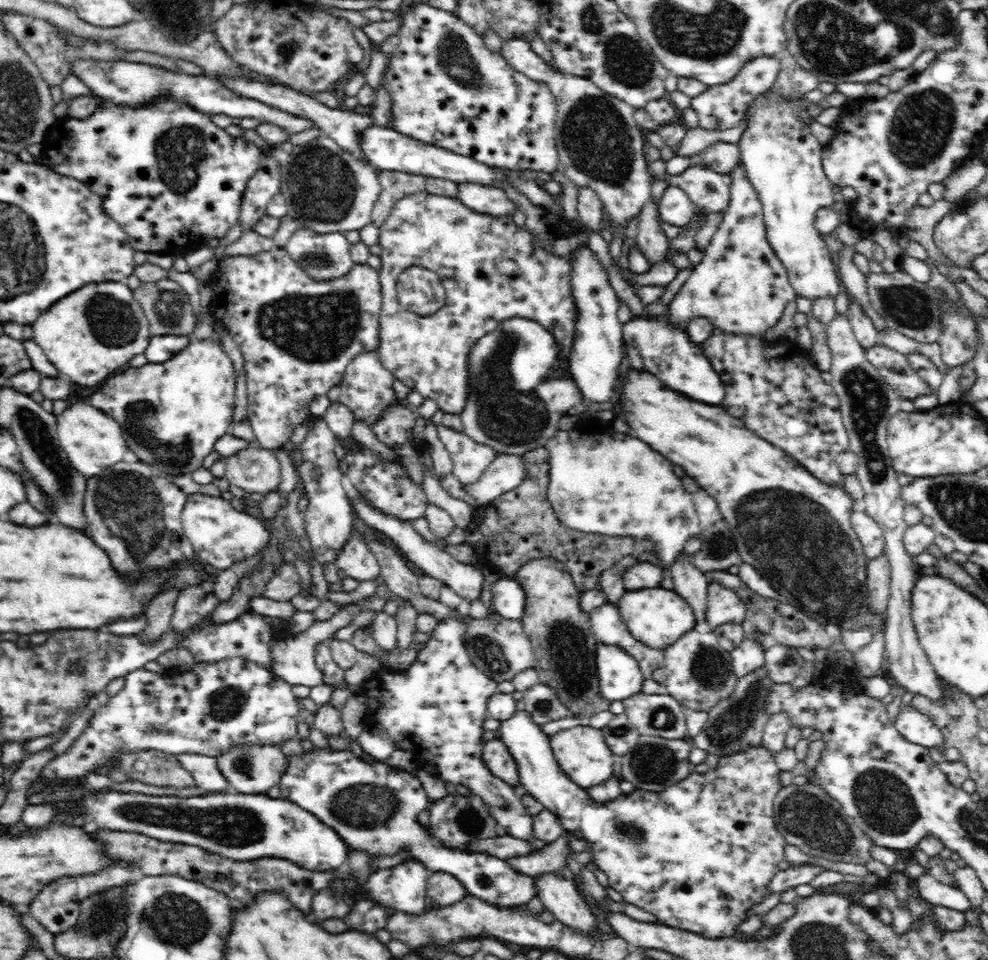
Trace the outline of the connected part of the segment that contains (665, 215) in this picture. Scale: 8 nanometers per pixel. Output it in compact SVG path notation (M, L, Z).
M669 186L664 190L657 204L659 218L674 226L685 226L694 219L700 208L677 186Z

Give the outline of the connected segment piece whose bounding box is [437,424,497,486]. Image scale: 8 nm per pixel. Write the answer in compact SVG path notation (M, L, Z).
M440 424L437 426L437 434L450 454L452 473L463 486L474 484L496 458L496 451L491 446L474 442L464 432Z

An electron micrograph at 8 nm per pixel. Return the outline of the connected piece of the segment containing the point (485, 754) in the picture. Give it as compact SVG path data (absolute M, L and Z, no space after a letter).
M494 738L485 742L481 751L481 758L486 769L489 769L492 775L500 778L512 788L521 786L516 762L509 754L508 747L500 739Z

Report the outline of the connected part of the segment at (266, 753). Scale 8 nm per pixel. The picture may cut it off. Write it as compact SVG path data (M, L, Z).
M244 743L244 746L236 746L226 754L220 754L215 758L222 777L230 784L231 789L236 789L240 794L264 794L267 795L272 787L280 784L282 771L285 769L284 754L279 746L257 746Z

